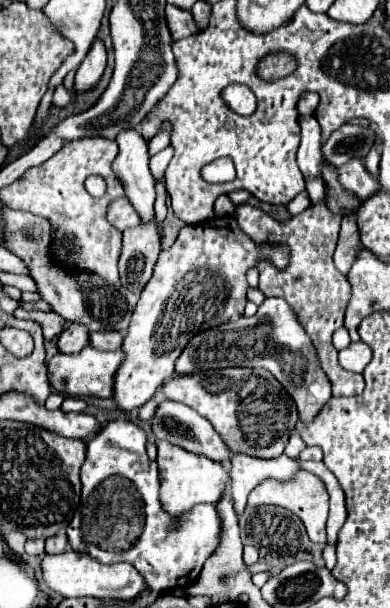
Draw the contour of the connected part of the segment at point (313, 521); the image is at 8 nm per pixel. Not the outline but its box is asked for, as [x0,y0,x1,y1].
[249,471,329,543]

